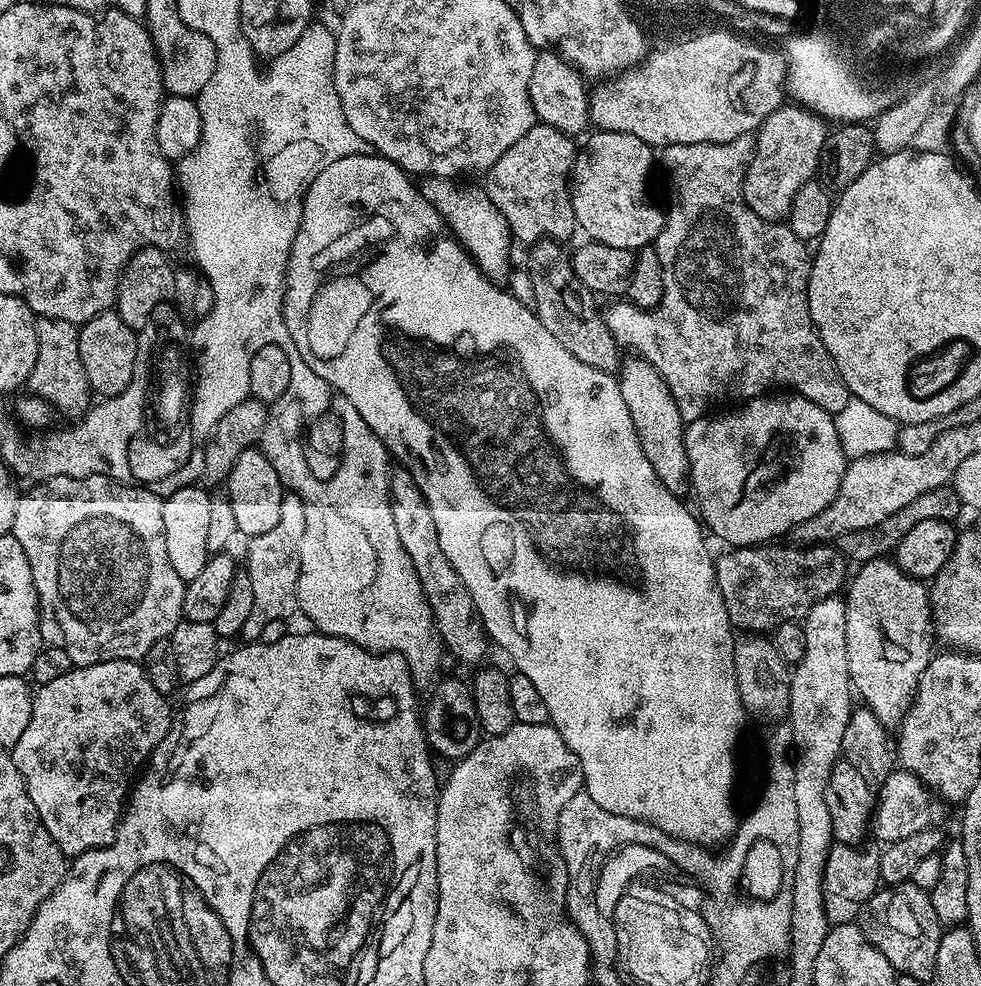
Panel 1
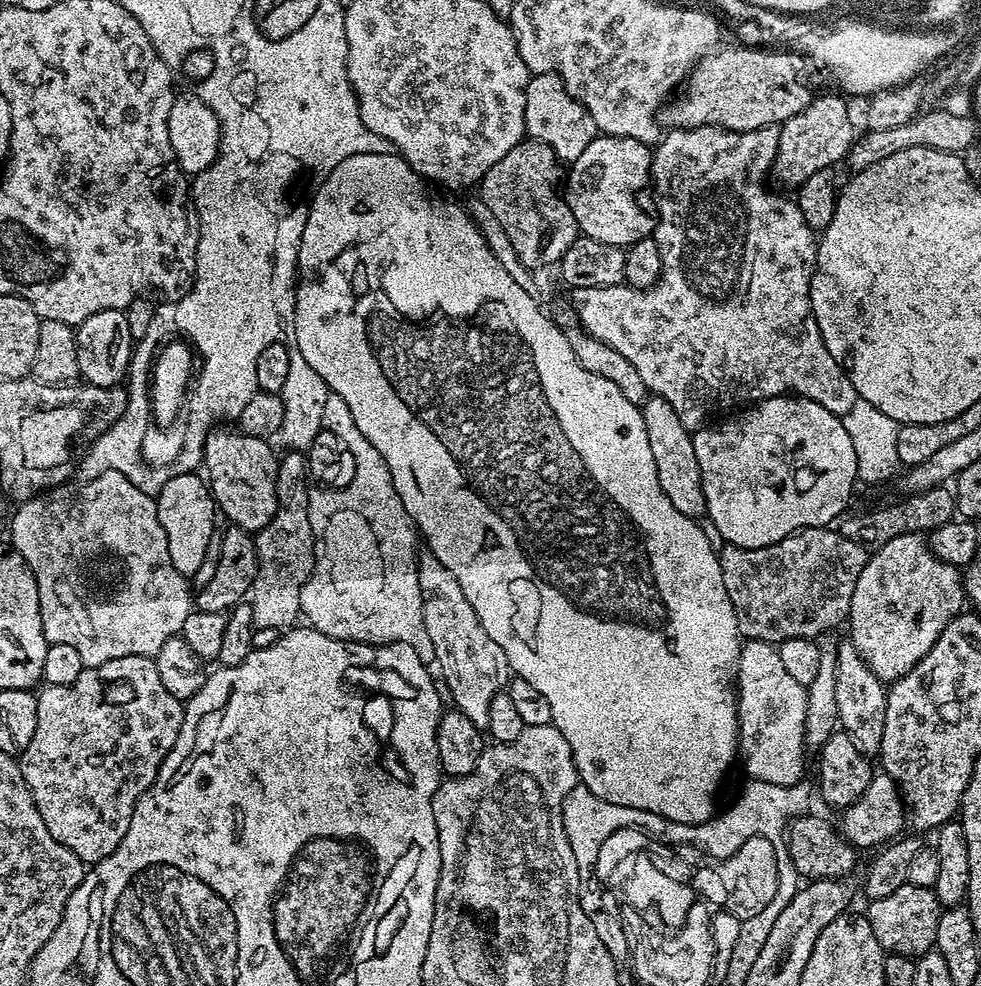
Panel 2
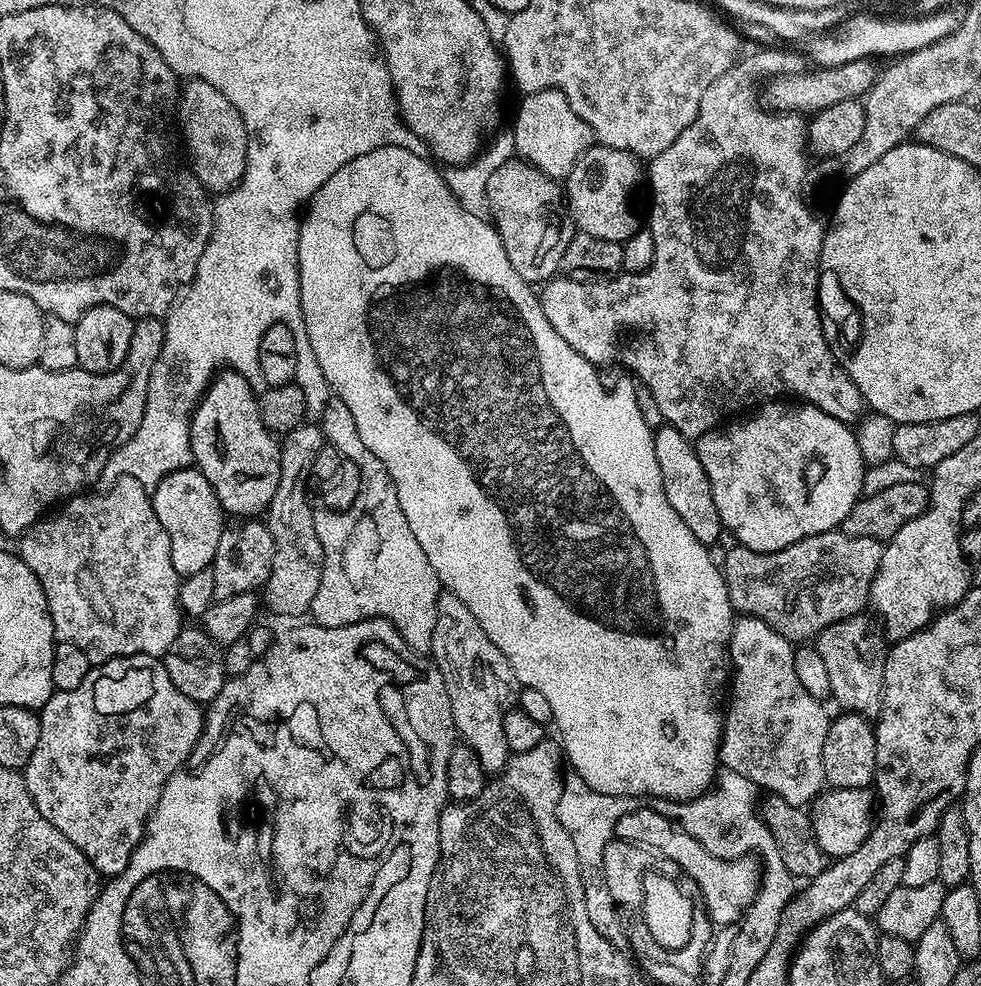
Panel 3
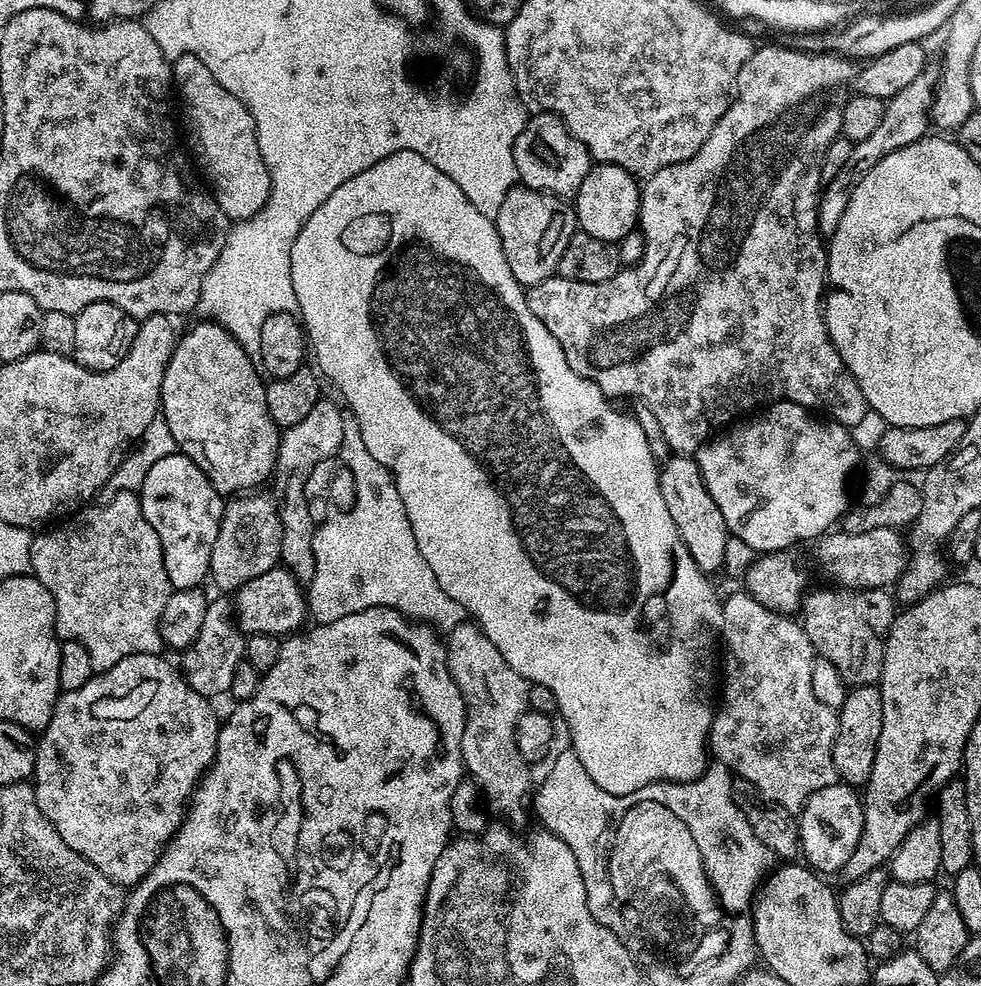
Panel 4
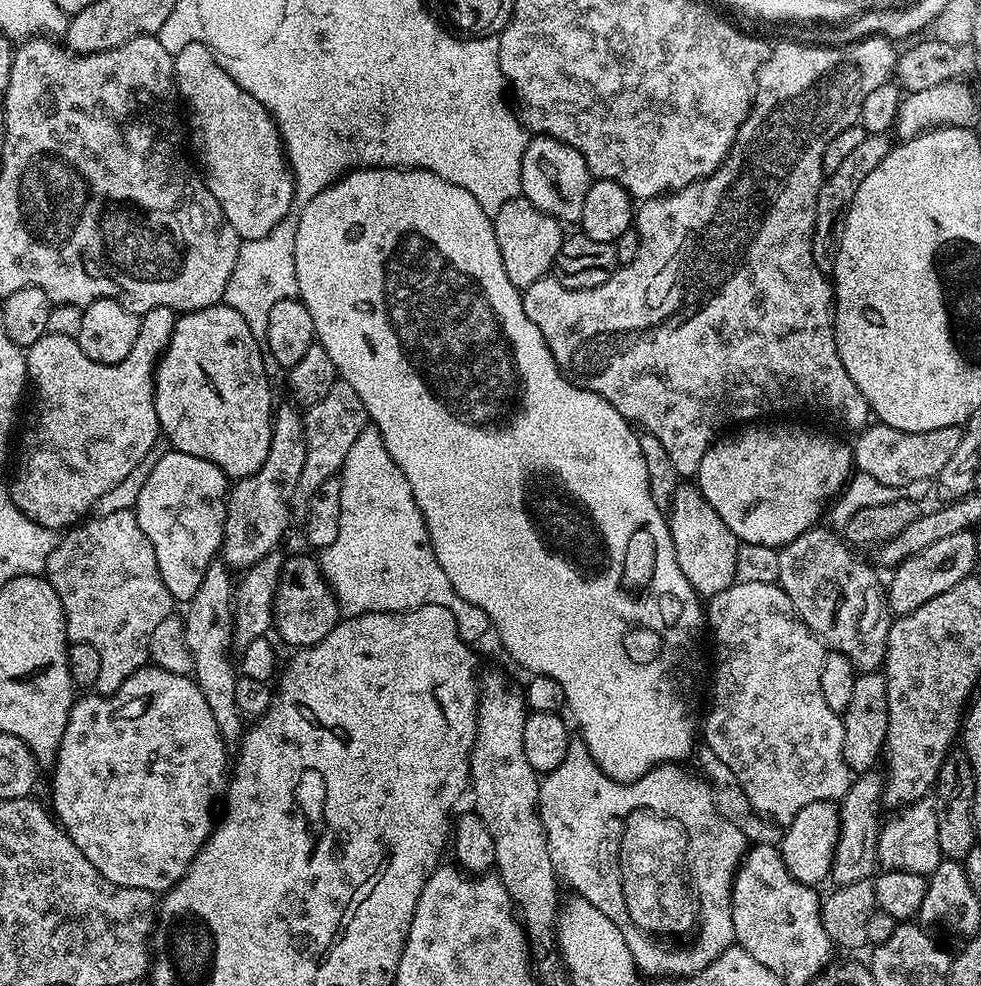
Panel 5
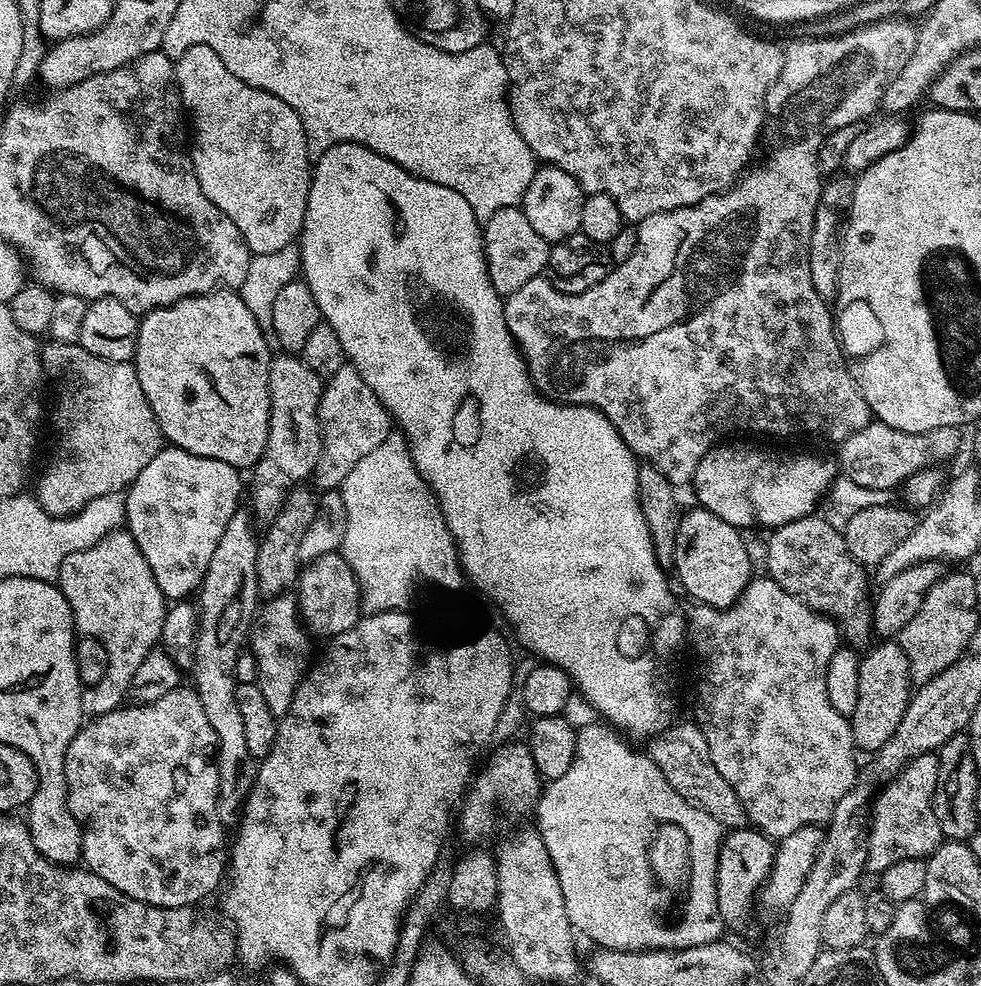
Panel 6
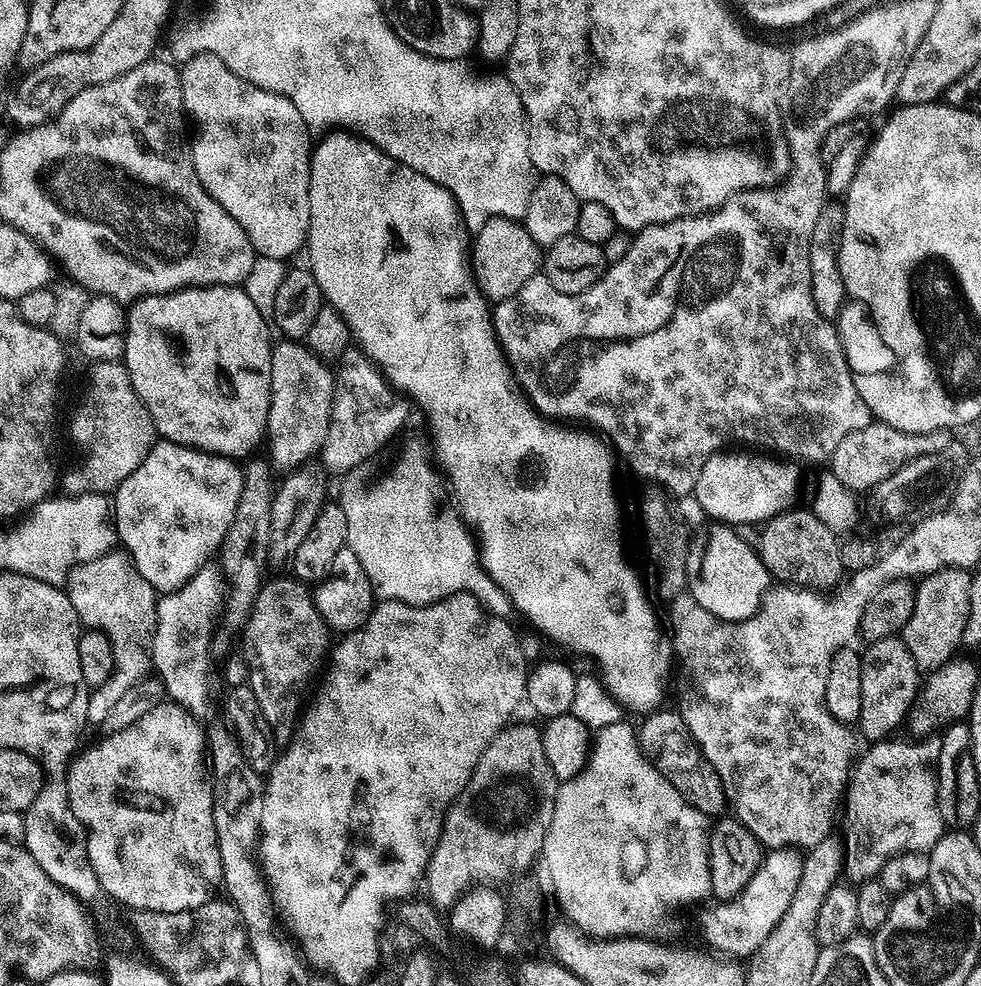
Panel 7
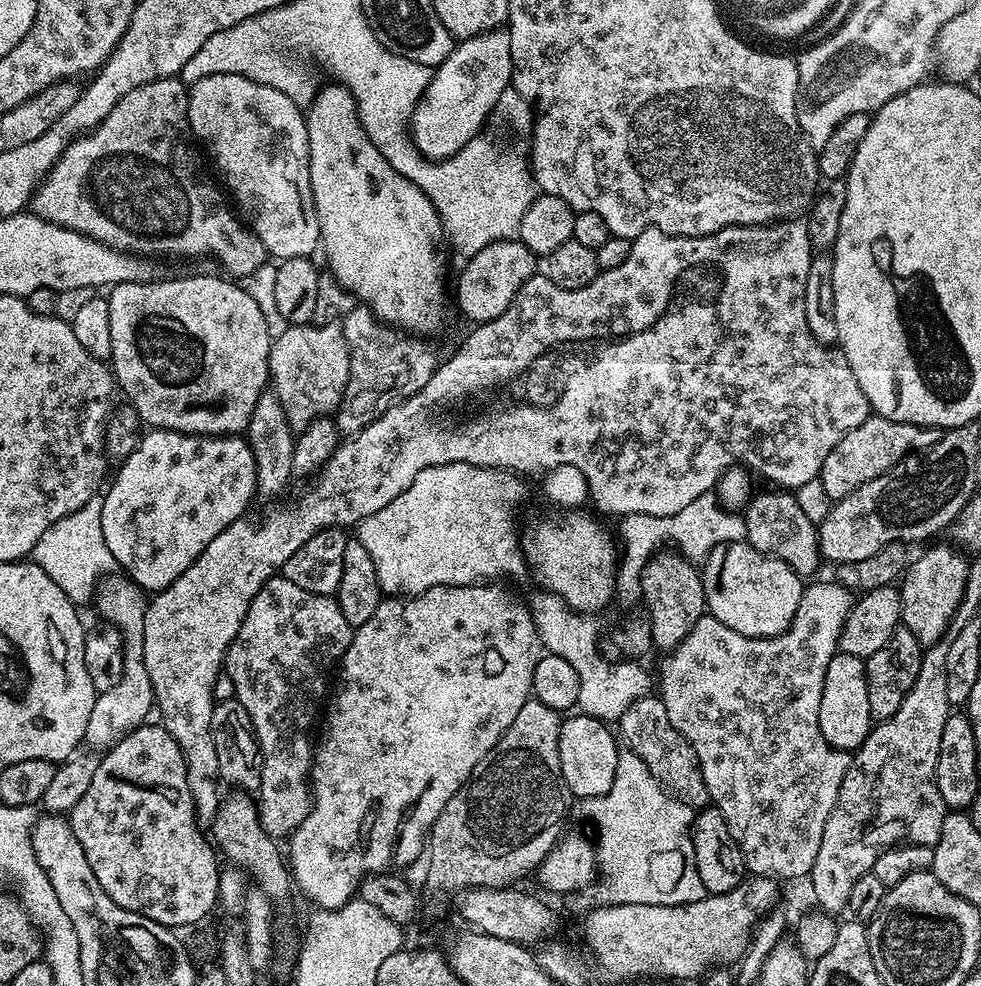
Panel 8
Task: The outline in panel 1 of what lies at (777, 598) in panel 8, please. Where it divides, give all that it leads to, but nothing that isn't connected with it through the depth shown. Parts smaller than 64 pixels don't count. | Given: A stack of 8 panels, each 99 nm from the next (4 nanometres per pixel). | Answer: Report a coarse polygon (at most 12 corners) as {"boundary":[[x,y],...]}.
{"boundary":[[639,358],[618,369],[642,454],[670,494],[689,495],[686,421]]}

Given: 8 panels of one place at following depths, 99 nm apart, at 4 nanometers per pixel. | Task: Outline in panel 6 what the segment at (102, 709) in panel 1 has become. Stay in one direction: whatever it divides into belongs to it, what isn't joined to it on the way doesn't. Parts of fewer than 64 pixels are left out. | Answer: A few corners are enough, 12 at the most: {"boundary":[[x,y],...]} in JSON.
{"boundary":[[191,687],[66,750],[83,863],[159,908],[226,876]]}

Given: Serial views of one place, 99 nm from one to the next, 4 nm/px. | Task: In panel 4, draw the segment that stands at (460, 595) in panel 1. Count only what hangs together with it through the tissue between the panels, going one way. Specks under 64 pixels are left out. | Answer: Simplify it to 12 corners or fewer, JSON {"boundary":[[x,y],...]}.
{"boundary":[[475,622],[447,633],[462,758],[487,807],[524,820],[514,730],[529,683]]}

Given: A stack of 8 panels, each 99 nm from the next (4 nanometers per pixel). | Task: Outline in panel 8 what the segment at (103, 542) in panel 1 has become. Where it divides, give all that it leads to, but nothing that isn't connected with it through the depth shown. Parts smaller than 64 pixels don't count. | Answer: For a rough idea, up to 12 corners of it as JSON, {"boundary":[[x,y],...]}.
{"boundary":[[123,574],[94,608],[124,639],[122,682],[97,695],[84,735],[104,750],[154,712],[144,653],[146,596]]}

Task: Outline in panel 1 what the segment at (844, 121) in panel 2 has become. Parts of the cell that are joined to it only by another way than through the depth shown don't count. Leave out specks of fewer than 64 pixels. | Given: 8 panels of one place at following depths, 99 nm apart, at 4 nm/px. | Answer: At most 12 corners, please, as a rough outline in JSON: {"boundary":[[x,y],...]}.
{"boundary":[[793,102],[760,123],[744,175],[758,218],[787,221],[821,167],[825,117]]}

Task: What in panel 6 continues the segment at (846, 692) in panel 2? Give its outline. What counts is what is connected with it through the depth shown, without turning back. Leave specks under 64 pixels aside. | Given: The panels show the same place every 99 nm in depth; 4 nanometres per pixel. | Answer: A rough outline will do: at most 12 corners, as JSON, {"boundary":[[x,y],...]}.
{"boundary":[[813,514],[771,529],[774,583],[873,639],[865,565]]}

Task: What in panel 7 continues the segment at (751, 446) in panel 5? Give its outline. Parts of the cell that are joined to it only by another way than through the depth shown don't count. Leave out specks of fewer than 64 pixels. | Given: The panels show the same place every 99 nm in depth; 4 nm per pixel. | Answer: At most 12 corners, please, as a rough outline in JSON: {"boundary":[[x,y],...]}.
{"boundary":[[721,450],[694,499],[705,517],[759,525],[797,503],[795,463]]}

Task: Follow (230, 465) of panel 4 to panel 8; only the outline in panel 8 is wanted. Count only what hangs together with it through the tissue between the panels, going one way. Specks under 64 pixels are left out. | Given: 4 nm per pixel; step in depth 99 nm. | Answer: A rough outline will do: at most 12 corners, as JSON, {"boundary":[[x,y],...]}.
{"boundary":[[223,275],[118,284],[110,367],[149,429],[241,435],[273,339]]}

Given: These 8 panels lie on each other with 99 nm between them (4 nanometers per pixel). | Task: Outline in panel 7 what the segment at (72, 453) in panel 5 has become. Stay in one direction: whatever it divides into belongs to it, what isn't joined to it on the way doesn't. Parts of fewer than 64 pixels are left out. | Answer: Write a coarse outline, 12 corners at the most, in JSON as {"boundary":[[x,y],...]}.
{"boundary":[[120,360],[72,416],[76,494],[112,494],[158,433]]}

